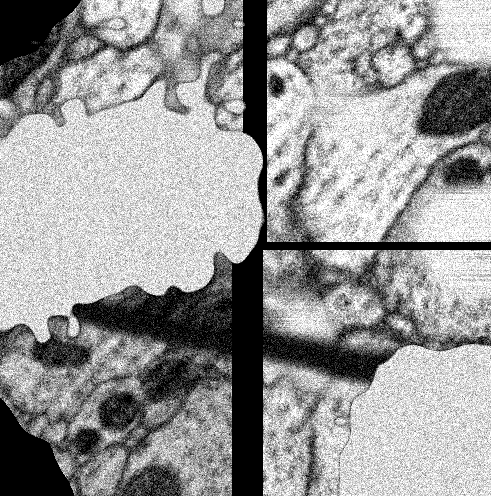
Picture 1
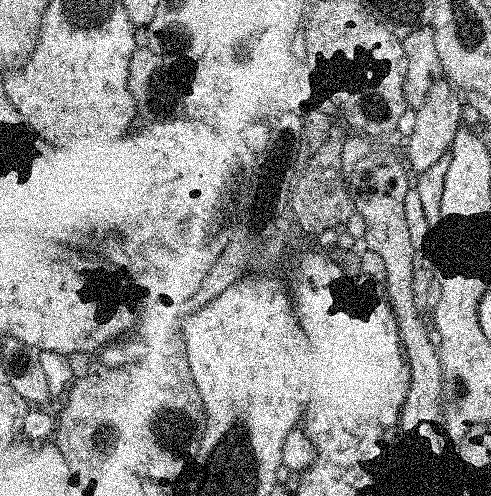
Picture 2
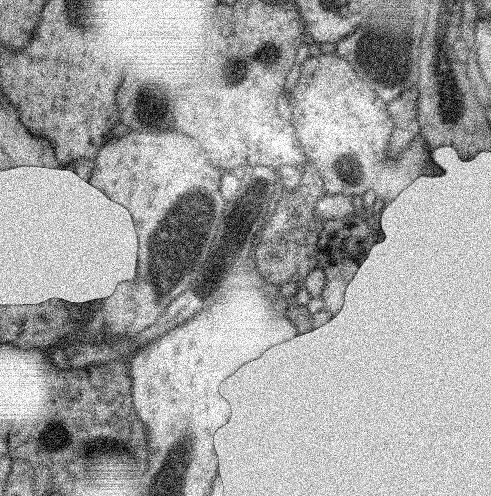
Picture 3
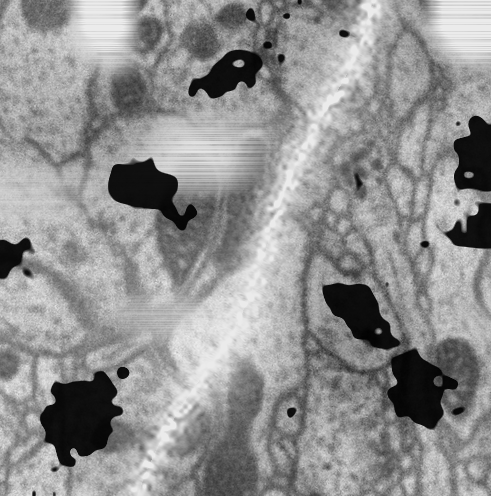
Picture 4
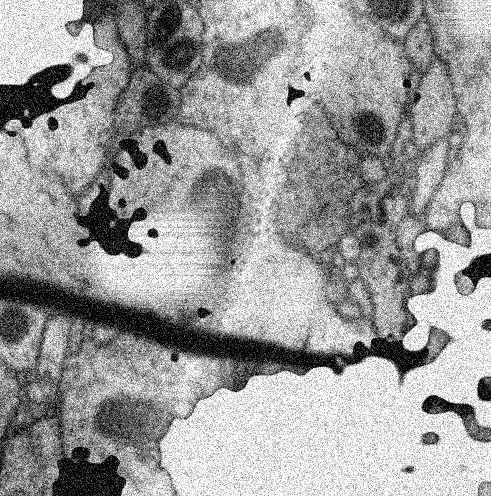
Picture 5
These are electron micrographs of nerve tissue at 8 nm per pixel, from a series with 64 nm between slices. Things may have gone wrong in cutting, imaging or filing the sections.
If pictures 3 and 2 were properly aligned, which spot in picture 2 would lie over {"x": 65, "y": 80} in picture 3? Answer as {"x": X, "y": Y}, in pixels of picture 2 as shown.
{"x": 71, "y": 79}

